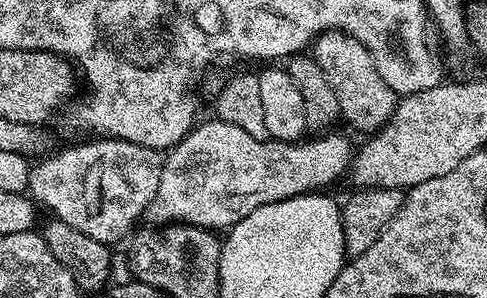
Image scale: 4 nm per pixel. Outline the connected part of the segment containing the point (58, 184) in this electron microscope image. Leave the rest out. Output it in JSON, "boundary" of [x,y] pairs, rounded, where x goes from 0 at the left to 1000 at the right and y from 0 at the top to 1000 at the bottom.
{"boundary":[[[232,460],[175,470],[183,473],[150,487],[111,527],[92,527],[78,554],[74,544],[60,574],[57,644],[78,691],[103,701],[115,738],[146,748],[154,775],[170,775],[170,789],[187,789],[187,802],[234,815],[246,795],[263,799],[265,765],[294,728],[326,641],[326,601],[339,557],[333,517],[310,493],[238,473]]]}

